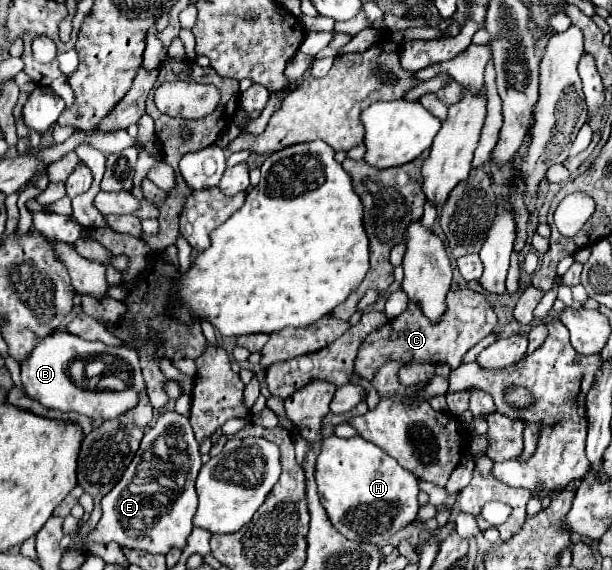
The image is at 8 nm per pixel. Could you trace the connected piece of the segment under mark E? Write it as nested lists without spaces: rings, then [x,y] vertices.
[[[166,412],[158,418],[158,422],[154,424],[154,428],[144,436],[140,452],[148,450],[152,446],[152,442],[166,434],[170,428],[180,428],[184,442],[188,446],[188,458],[190,458],[190,470],[188,470],[188,484],[184,488],[180,488],[176,494],[164,494],[170,492],[168,488],[162,488],[158,484],[158,480],[138,480],[136,478],[136,462],[140,462],[140,454],[134,458],[132,466],[128,468],[126,476],[102,498],[102,520],[98,522],[98,528],[86,538],[86,542],[118,542],[120,546],[128,546],[128,548],[136,548],[136,550],[144,550],[150,554],[168,554],[172,548],[186,548],[186,540],[192,532],[192,516],[196,512],[198,506],[198,496],[194,490],[194,480],[198,476],[198,470],[202,466],[200,460],[200,452],[198,452],[198,442],[192,434],[192,428],[188,424],[188,418],[180,416],[178,412]]]

